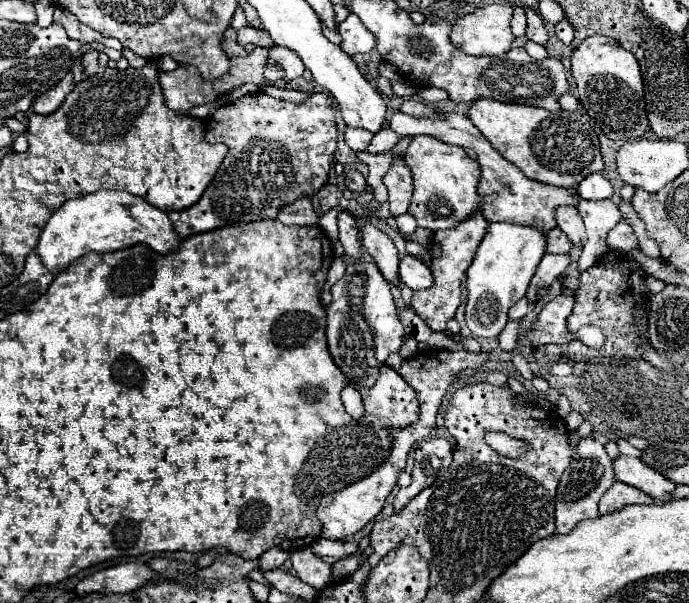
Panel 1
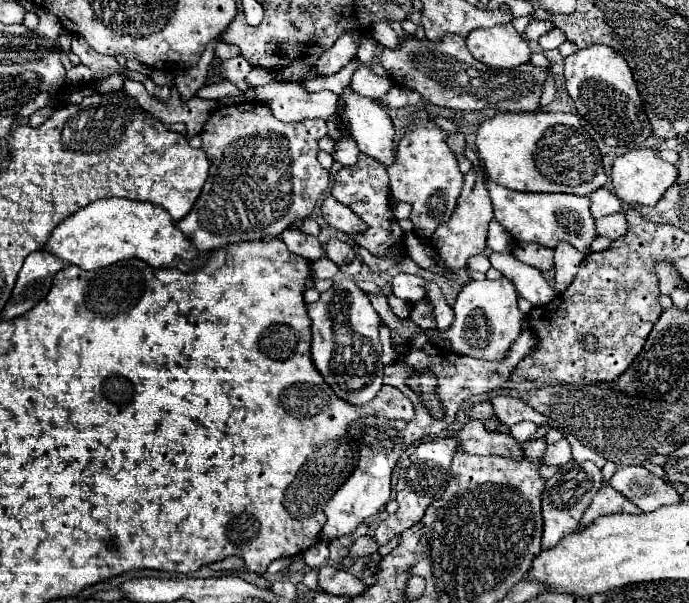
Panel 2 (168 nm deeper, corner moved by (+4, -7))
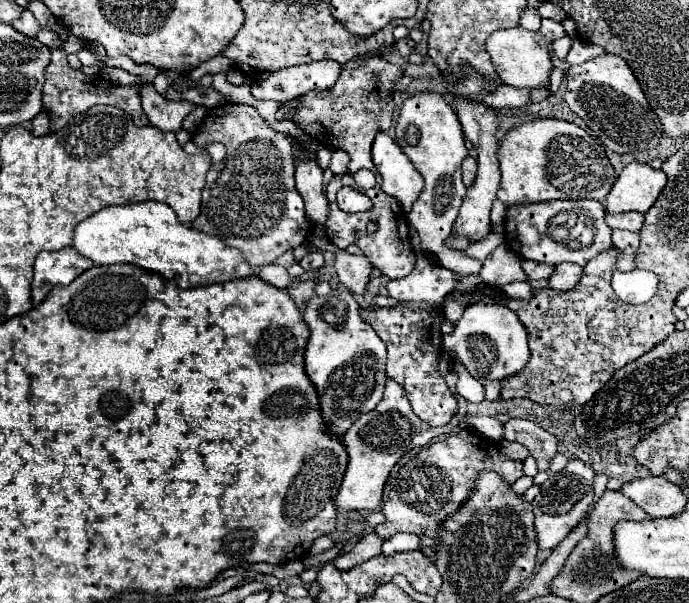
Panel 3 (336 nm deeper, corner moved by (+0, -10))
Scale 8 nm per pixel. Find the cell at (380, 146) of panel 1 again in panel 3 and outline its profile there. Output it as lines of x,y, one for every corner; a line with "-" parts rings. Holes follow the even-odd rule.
336,149
334,155
332,155
332,163
330,163
330,169
334,173
348,173
348,163
350,163
350,155
342,149

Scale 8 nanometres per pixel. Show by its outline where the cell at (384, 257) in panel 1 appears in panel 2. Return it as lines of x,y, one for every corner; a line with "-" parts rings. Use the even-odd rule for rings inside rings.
326,198
326,200
322,202
320,212
322,212
324,222
326,222
328,226
340,230
340,232
356,234
356,232
362,232
362,230
368,228
358,216
354,216
352,210
348,210
348,206
336,202
334,198

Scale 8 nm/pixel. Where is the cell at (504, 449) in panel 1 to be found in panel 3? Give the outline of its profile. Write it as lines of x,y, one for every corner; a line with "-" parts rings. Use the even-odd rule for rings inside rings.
462,429
458,435
412,451
412,455
404,455
396,463
388,477
388,495
382,505
386,523
376,525
374,531
382,539
396,533
436,537
436,527
468,499
480,471
492,469
502,475
506,483
514,483
524,475
522,467
522,461
508,459
494,441
480,437
472,429

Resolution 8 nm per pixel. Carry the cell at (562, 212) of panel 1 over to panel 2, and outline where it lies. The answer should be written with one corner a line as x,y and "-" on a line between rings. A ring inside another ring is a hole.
568,242
556,246
554,250
554,290
556,292
564,292
570,286
570,282
578,274
578,266
582,258
584,256
580,256
580,252
568,246

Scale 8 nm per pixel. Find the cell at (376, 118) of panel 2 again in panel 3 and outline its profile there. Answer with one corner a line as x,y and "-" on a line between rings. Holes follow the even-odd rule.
378,131
372,143
372,161
382,175
382,189
396,197
404,211
410,211
412,203
424,187
424,181
422,175
412,167
412,161
384,131

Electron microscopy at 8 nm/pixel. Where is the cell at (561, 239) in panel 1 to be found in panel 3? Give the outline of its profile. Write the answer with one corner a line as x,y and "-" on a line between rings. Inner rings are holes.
528,259
522,261
522,269
526,271
528,279
548,279
554,271
554,265
548,265
548,263
532,263

